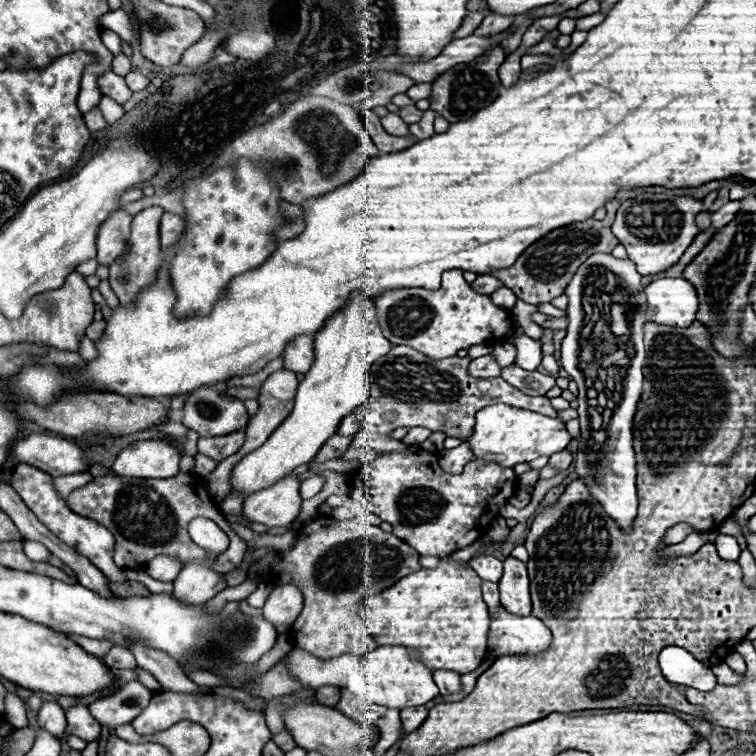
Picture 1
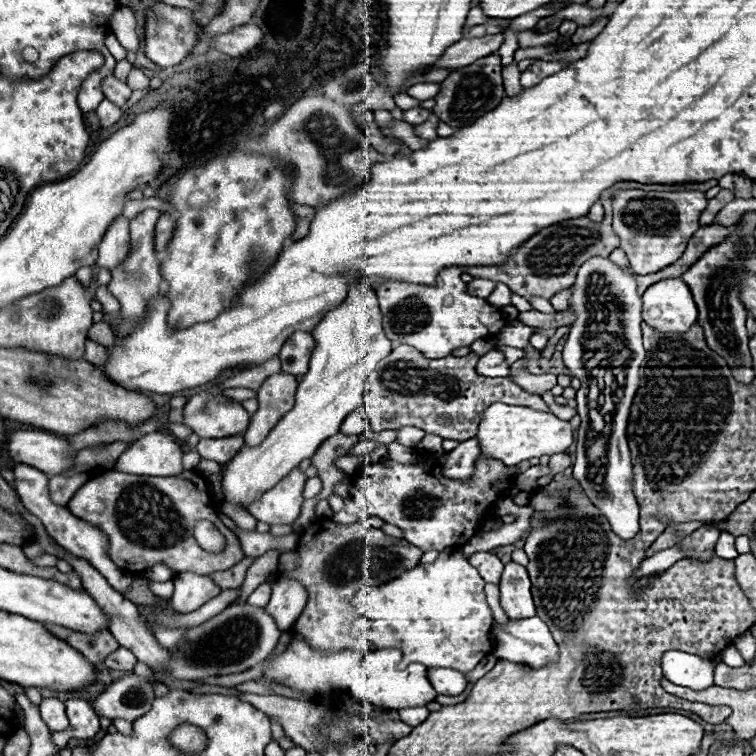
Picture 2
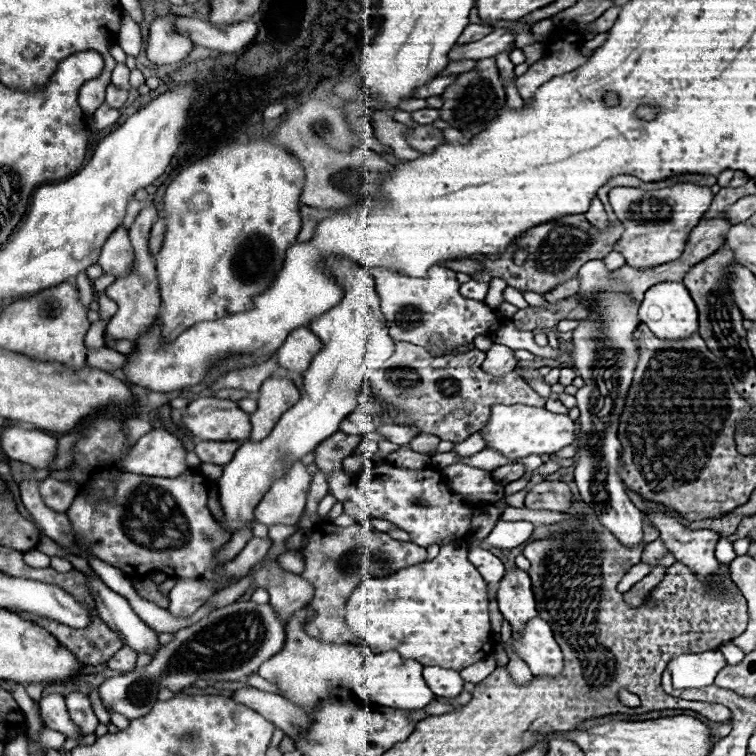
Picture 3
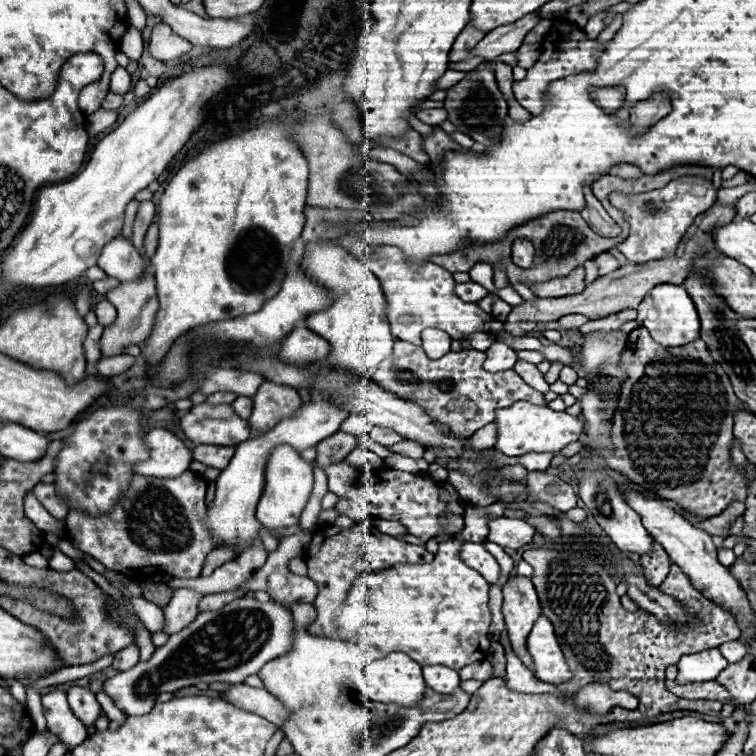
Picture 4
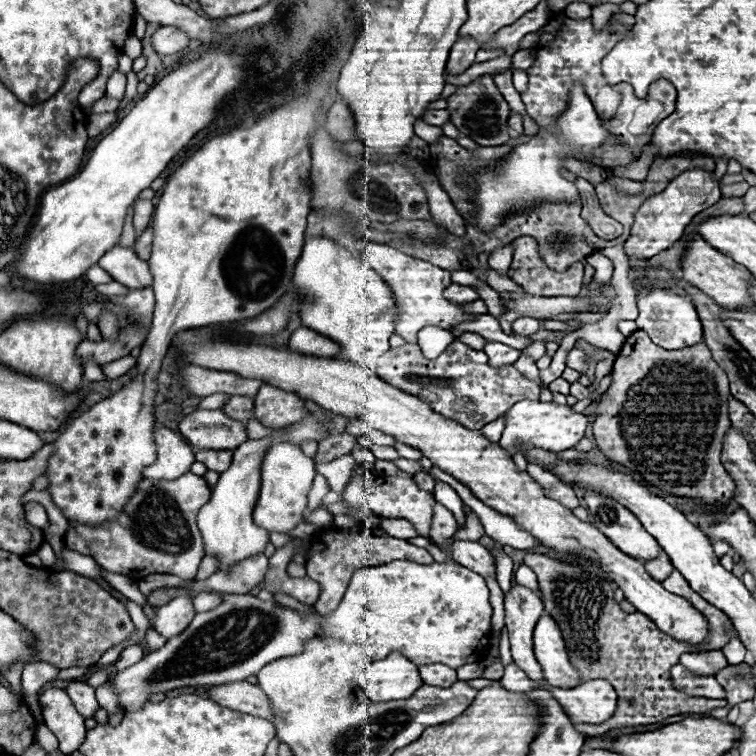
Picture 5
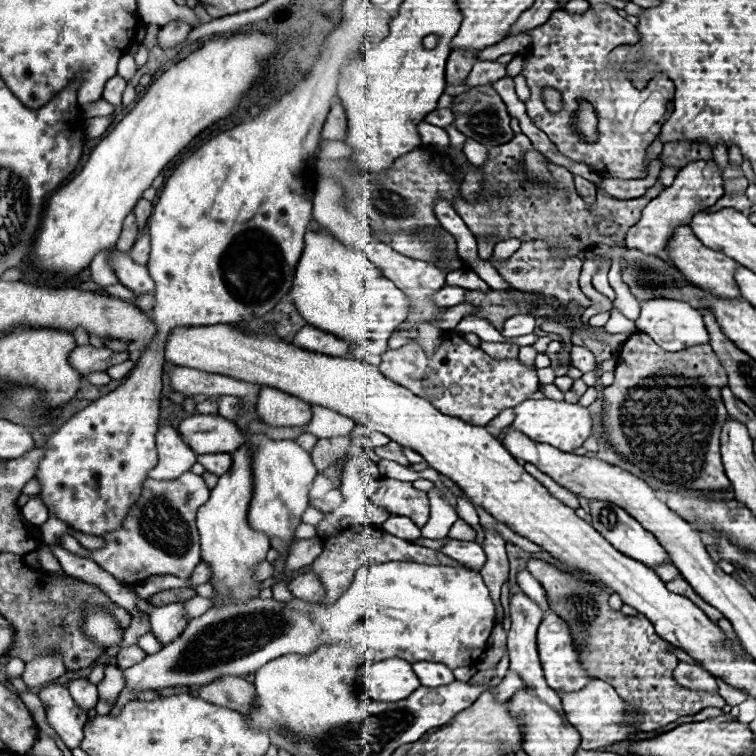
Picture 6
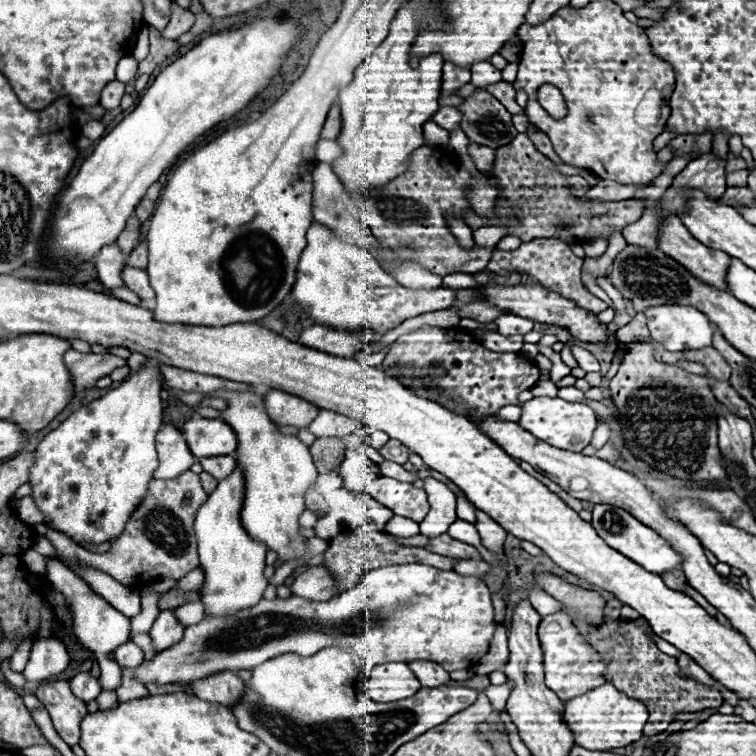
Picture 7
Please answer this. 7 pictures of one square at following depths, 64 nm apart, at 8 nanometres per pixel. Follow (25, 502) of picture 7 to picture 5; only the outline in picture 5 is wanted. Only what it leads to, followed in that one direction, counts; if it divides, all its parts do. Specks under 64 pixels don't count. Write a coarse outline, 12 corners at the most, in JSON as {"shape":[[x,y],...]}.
{"shape":[[38,502],[24,506],[26,520],[32,526],[48,524],[46,510]]}

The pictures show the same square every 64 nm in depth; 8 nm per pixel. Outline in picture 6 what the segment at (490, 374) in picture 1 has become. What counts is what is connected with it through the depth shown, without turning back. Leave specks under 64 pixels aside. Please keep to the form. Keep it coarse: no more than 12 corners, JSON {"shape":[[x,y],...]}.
{"shape":[[482,342],[480,348],[496,358],[516,358],[514,342]]}

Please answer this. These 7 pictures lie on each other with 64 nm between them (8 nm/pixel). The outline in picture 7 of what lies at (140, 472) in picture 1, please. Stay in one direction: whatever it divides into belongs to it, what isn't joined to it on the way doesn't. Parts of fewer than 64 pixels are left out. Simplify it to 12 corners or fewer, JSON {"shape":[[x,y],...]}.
{"shape":[[182,432],[156,434],[158,480],[176,478],[194,464]]}

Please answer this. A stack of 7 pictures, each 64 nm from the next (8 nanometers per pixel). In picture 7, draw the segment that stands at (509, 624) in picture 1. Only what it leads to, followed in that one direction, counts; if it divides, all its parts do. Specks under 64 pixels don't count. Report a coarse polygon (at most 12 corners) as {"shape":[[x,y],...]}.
{"shape":[[564,612],[538,638],[562,702],[606,684],[606,666]]}

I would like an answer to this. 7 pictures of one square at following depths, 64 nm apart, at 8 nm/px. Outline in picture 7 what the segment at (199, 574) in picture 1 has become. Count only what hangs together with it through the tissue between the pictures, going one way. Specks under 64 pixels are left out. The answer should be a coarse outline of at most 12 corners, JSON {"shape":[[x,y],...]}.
{"shape":[[162,610],[150,628],[154,652],[184,636],[174,610]]}

